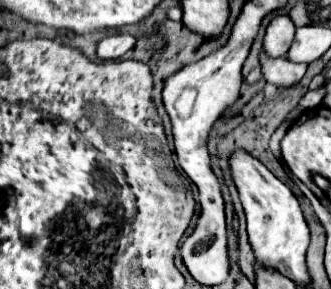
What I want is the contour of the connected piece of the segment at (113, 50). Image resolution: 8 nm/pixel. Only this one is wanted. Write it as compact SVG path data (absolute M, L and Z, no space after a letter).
M115 34L115 36L107 36L99 42L97 46L97 56L101 60L117 60L121 58L125 52L129 52L135 46L135 38L131 34Z

